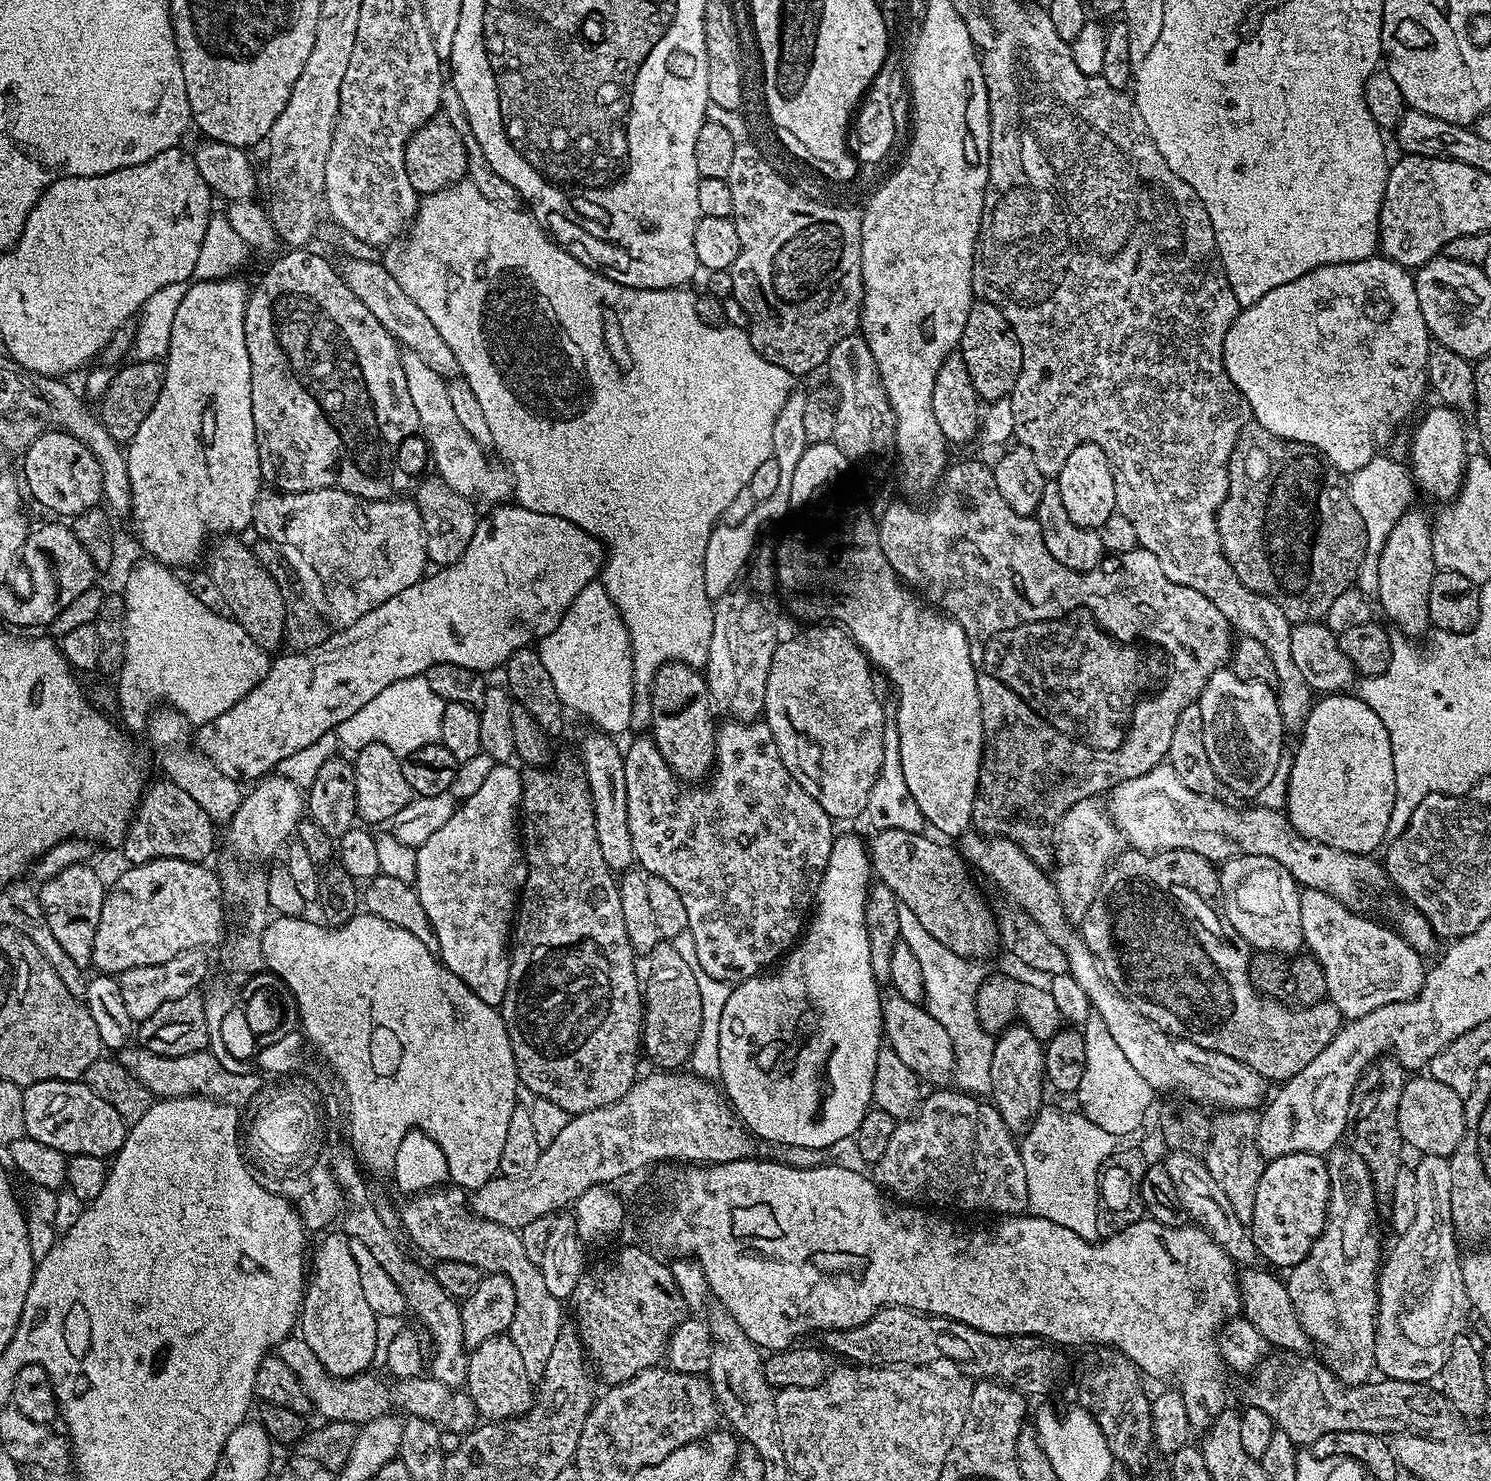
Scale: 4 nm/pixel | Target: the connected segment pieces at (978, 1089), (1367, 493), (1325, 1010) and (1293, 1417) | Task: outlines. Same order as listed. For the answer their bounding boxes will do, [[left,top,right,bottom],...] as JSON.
[[898,903,994,1094],[1347,454,1414,598],[1078,850,1342,1082],[1244,1354,1462,1446]]

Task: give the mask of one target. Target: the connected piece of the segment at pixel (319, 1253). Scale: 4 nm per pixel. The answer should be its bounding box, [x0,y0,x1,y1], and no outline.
[298,1230,378,1376]

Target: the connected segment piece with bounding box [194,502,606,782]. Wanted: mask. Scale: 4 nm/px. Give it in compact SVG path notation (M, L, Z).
M515 502L501 503L489 512L492 512L489 516L481 515L477 519L474 538L470 538L470 546L466 546L462 556L455 562L437 567L433 576L432 573L425 575L423 580L414 582L414 586L406 586L402 594L394 594L390 602L382 602L377 608L370 610L370 614L362 614L358 622L343 625L333 636L329 635L318 646L305 652L289 651L289 656L280 656L277 660L275 657L269 663L268 674L262 678L262 682L258 682L258 686L254 686L254 690L250 690L250 694L246 694L246 698L234 702L234 706L230 706L226 714L218 714L218 718L201 724L195 729L195 747L208 756L220 768L222 774L228 775L237 782L245 782L244 780L256 782L269 775L282 759L314 745L314 742L318 742L328 733L335 733L337 726L346 722L346 718L358 714L358 710L362 710L362 706L366 706L366 702L370 702L374 694L382 694L382 690L386 690L386 686L394 682L411 676L424 676L430 670L430 666L442 662L450 662L454 666L466 666L475 672L488 674L491 668L496 668L499 664L500 667L507 665L508 659L520 648L526 648L544 640L558 626L558 622L564 617L576 595L601 575L606 555L605 545L596 537L586 534L586 530L574 526L574 522L566 522L566 518L558 518L554 514L538 514L538 510L526 510Z

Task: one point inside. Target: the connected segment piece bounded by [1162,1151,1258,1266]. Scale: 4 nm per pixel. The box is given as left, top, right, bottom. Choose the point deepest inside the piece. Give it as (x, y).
(1202, 1200)

